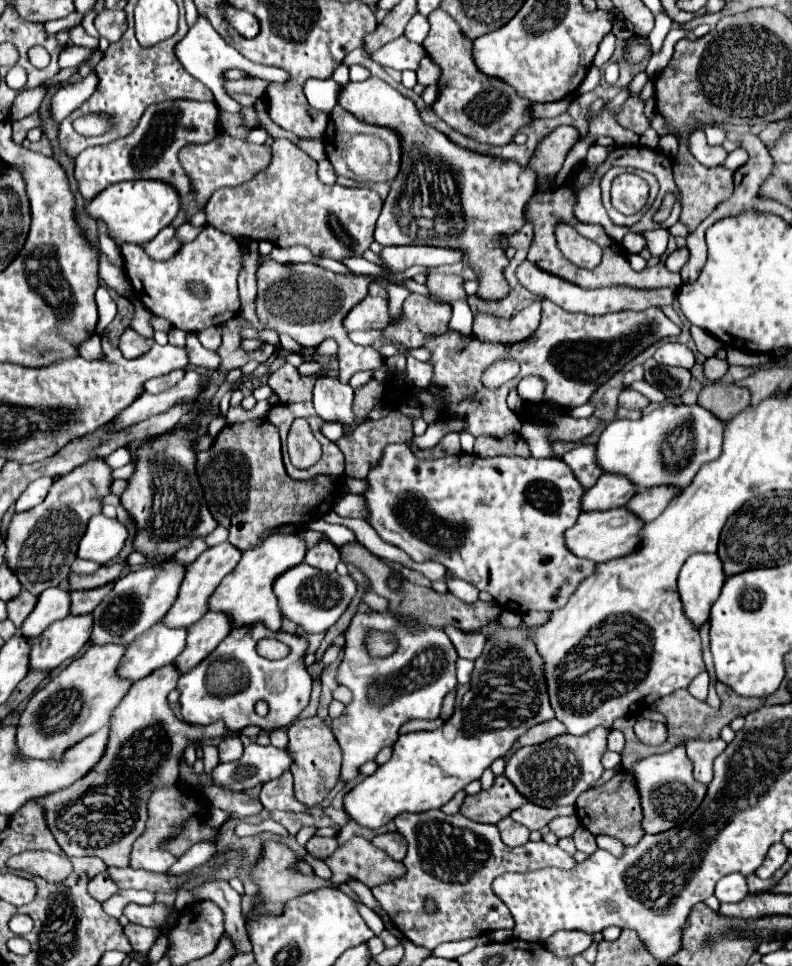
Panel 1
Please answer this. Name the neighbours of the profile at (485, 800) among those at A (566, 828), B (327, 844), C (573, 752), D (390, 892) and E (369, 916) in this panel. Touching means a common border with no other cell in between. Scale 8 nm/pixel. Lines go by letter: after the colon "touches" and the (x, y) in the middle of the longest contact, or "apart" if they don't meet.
A: apart
B: apart
C: touches (515, 787)
D: touches (476, 821)
E: apart

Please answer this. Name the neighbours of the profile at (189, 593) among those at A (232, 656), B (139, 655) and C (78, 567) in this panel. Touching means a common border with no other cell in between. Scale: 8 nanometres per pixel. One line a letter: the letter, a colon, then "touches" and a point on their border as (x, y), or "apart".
A: apart
B: touches (171, 627)
C: apart

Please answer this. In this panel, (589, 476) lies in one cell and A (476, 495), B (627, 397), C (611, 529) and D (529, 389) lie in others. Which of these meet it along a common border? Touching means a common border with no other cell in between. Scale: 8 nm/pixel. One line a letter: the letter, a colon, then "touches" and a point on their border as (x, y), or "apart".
A: touches (572, 473)
B: apart
C: apart
D: apart

